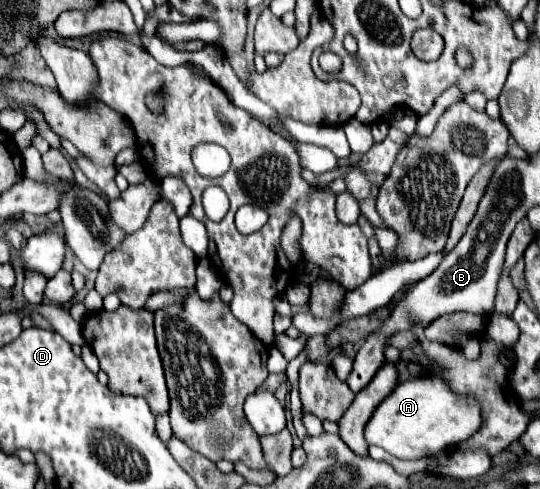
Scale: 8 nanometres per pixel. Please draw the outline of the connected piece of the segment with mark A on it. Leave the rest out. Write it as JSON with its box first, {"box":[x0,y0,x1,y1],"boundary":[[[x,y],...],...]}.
{"box":[365,377,481,459],"boundary":[[[411,377],[381,401],[365,427],[365,439],[369,445],[379,445],[399,459],[423,459],[469,439],[479,425],[481,411],[475,401],[455,397],[441,377]]]}

